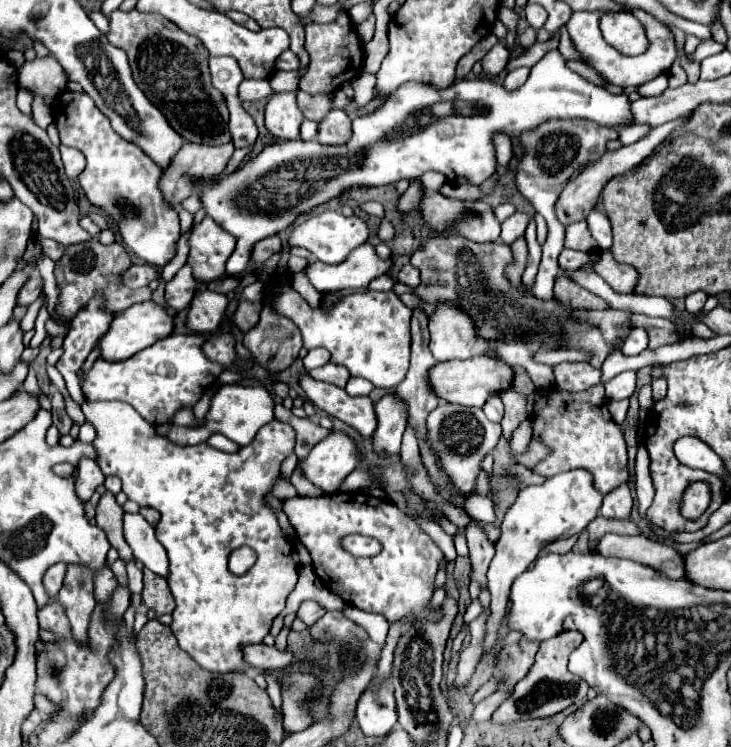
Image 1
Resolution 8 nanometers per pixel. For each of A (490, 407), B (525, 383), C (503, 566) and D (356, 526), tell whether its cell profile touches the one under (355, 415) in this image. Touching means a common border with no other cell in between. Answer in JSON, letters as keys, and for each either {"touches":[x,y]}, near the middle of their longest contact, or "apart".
{"A":"apart","B":"apart","C":"apart","D":"apart"}

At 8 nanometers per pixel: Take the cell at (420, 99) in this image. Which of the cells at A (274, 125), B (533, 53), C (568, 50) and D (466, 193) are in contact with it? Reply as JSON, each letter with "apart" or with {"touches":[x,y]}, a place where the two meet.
{"A":{"touches":[289,140]},"B":{"touches":[543,56]},"C":{"touches":[561,54]},"D":{"touches":[462,184]}}

